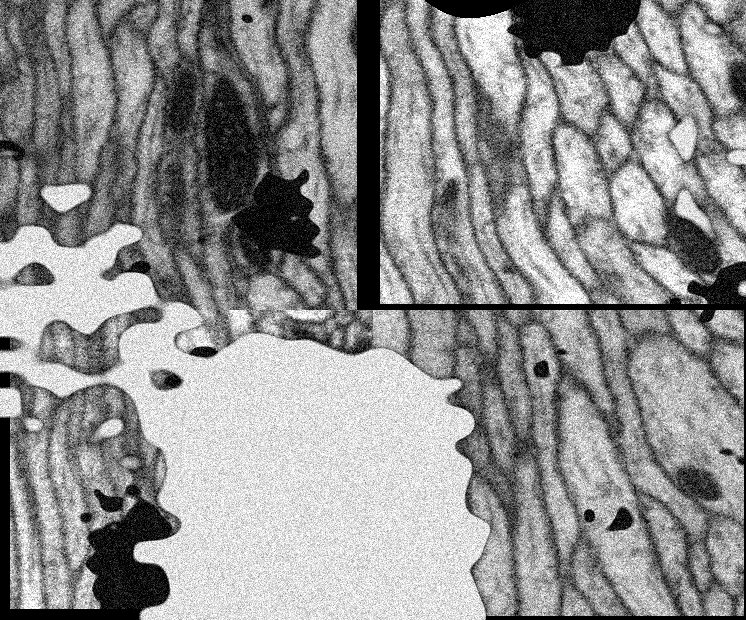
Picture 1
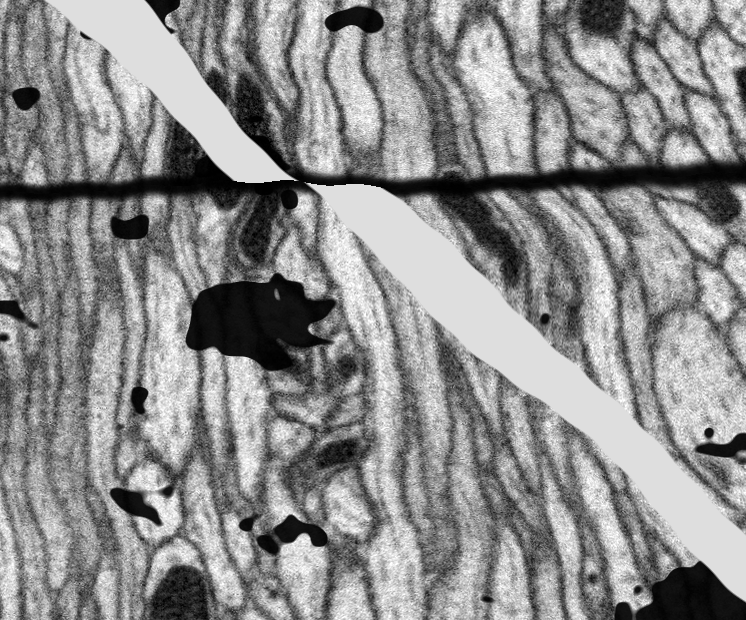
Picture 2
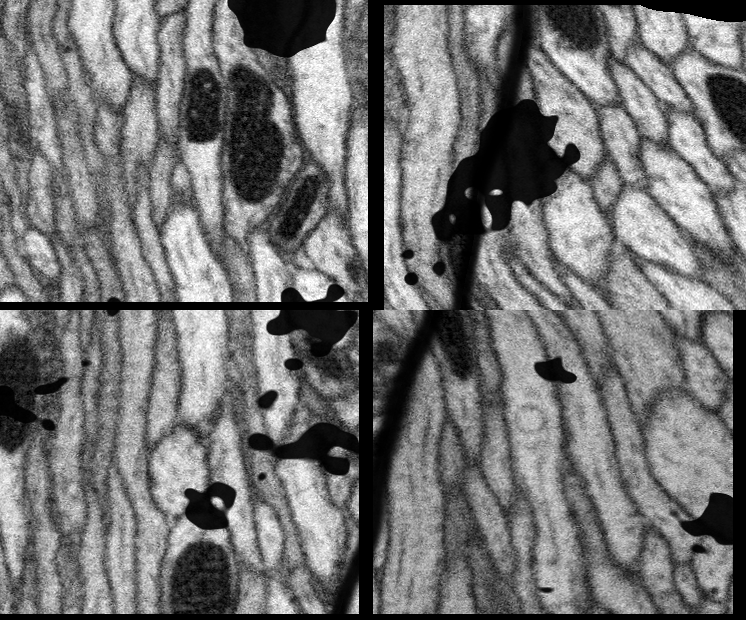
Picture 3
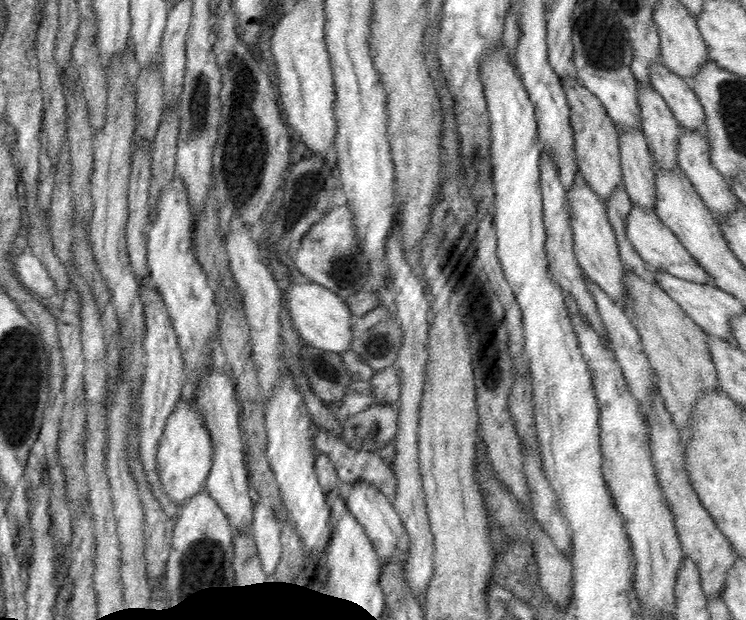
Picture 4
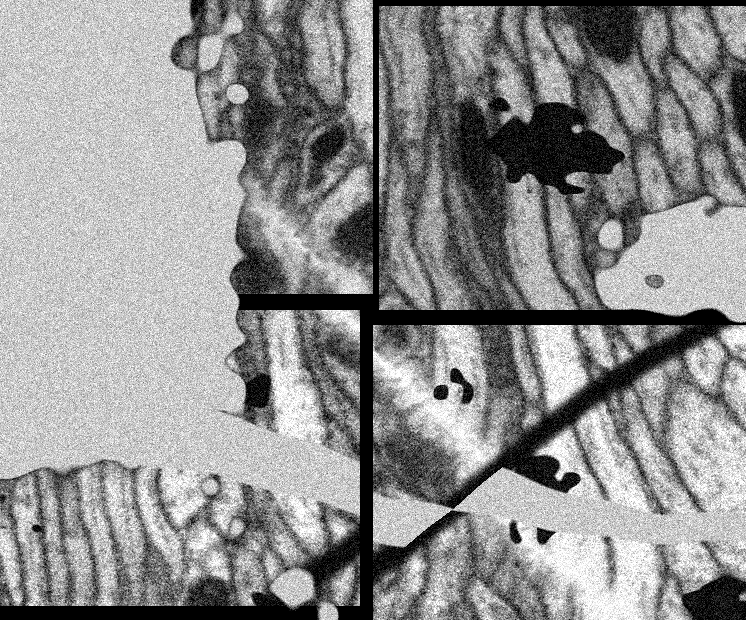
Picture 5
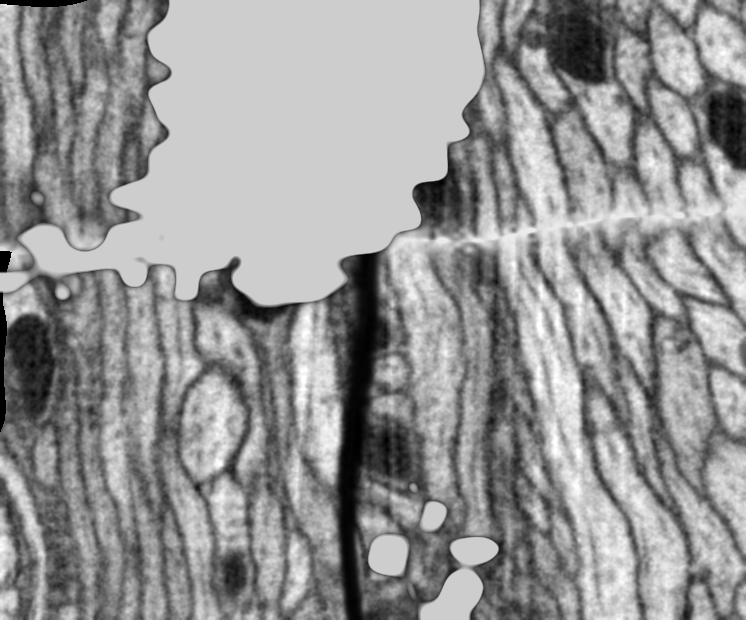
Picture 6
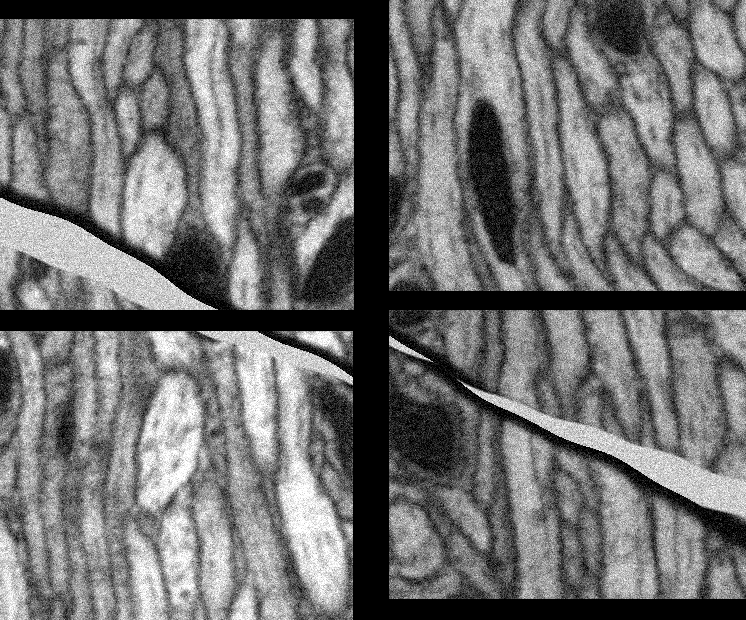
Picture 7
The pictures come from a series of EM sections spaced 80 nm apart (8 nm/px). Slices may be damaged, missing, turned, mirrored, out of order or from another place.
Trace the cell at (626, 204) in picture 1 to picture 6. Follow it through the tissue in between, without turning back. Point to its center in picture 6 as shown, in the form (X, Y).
(672, 255)

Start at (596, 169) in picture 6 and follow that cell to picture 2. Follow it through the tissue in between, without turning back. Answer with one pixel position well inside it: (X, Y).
(597, 118)

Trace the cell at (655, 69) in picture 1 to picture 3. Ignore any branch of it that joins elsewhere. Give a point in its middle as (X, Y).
(686, 138)

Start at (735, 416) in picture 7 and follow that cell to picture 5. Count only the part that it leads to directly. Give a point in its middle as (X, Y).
(702, 355)

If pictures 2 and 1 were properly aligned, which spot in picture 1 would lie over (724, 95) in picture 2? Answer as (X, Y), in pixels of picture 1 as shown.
(708, 84)

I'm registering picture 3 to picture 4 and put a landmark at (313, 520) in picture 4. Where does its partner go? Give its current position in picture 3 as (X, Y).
(319, 528)

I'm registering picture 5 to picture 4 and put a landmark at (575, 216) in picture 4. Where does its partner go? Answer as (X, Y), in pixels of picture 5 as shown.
(582, 213)

